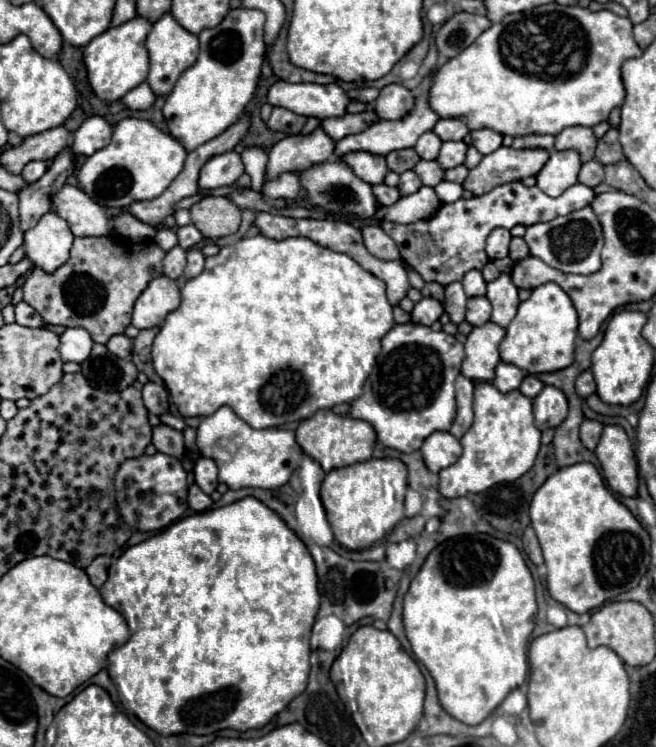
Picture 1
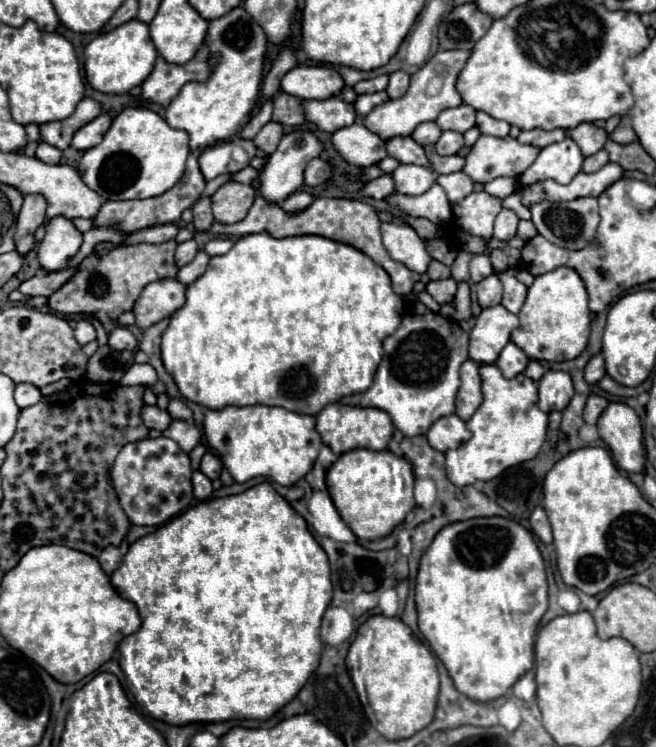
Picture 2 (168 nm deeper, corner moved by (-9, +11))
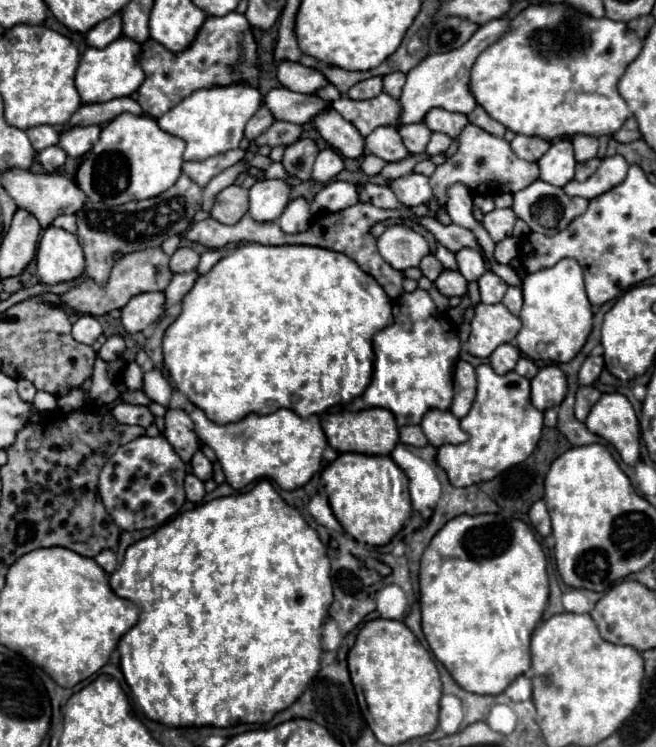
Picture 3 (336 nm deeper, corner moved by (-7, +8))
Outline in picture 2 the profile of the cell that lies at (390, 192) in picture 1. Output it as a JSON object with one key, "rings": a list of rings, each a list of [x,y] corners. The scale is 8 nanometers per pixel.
{"rings":[[[384,174],[384,176],[376,178],[376,180],[366,182],[362,186],[362,190],[360,190],[360,196],[382,200],[382,198],[388,198],[392,192],[394,192],[394,182],[390,180],[390,174]]]}

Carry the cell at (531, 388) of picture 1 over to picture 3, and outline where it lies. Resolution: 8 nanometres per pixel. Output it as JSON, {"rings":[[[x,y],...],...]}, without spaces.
{"rings":[[[522,357],[520,361],[518,361],[518,365],[516,365],[516,369],[514,369],[518,375],[522,375],[522,377],[526,377],[526,379],[532,379],[534,375],[536,375],[536,371],[538,371],[538,367],[534,365],[534,361],[532,359],[528,359],[528,357]]]}

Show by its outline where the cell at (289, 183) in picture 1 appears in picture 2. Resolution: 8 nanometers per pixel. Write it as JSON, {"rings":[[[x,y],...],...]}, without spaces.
{"rings":[[[314,158],[314,160],[310,160],[310,164],[304,172],[304,184],[318,186],[318,184],[326,182],[330,178],[330,174],[332,174],[332,166],[322,158]]]}

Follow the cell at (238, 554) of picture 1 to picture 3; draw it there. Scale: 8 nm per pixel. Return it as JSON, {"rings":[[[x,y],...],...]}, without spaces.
{"rings":[[[258,481],[252,491],[244,495],[230,495],[202,503],[190,511],[184,511],[156,529],[152,535],[140,539],[126,549],[124,558],[114,573],[110,575],[112,591],[138,605],[138,623],[120,639],[120,669],[138,705],[144,709],[146,717],[168,727],[232,727],[236,723],[268,723],[276,713],[288,709],[308,687],[320,667],[322,657],[322,623],[332,603],[332,581],[330,581],[330,559],[318,533],[304,521],[304,517],[290,507],[272,487],[270,481]]]}

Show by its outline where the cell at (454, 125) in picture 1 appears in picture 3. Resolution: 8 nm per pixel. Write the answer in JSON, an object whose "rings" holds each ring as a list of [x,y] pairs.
{"rings":[[[432,109],[424,117],[424,123],[428,125],[430,131],[440,131],[440,133],[446,133],[452,139],[456,139],[460,135],[460,131],[468,125],[468,117],[462,113],[450,113],[444,109]]]}

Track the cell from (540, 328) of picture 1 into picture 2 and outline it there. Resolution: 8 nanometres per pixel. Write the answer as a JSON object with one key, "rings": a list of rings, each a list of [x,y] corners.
{"rings":[[[562,266],[548,274],[536,276],[528,288],[528,298],[518,314],[520,328],[512,332],[512,342],[520,346],[528,358],[546,362],[564,362],[582,354],[590,336],[588,294],[580,274],[574,268]]]}

